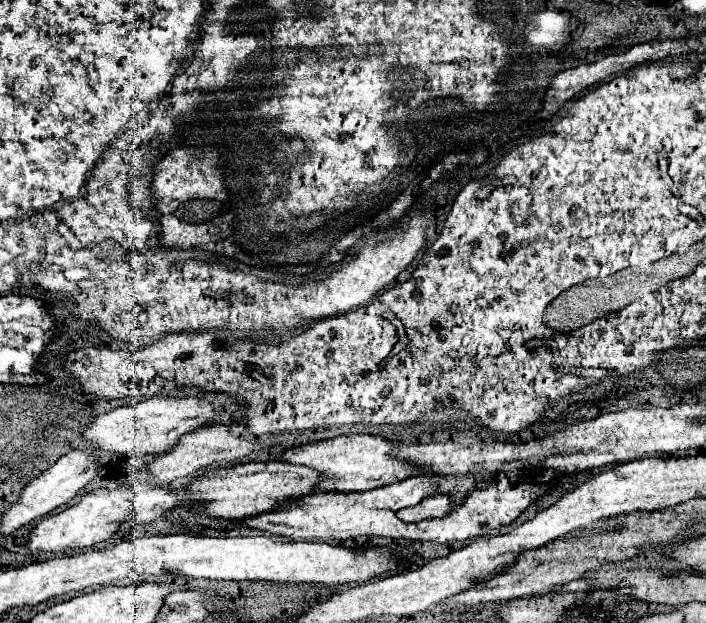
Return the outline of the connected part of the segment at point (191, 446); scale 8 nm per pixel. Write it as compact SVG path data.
M205 426L199 430L193 430L185 436L181 436L181 440L177 442L177 448L169 450L167 454L157 454L153 456L151 462L147 462L147 470L159 478L161 482L173 482L177 478L185 478L191 472L199 470L199 468L207 468L213 462L227 462L227 460L239 460L251 452L261 450L261 444L255 438L245 438L233 432L233 426Z

